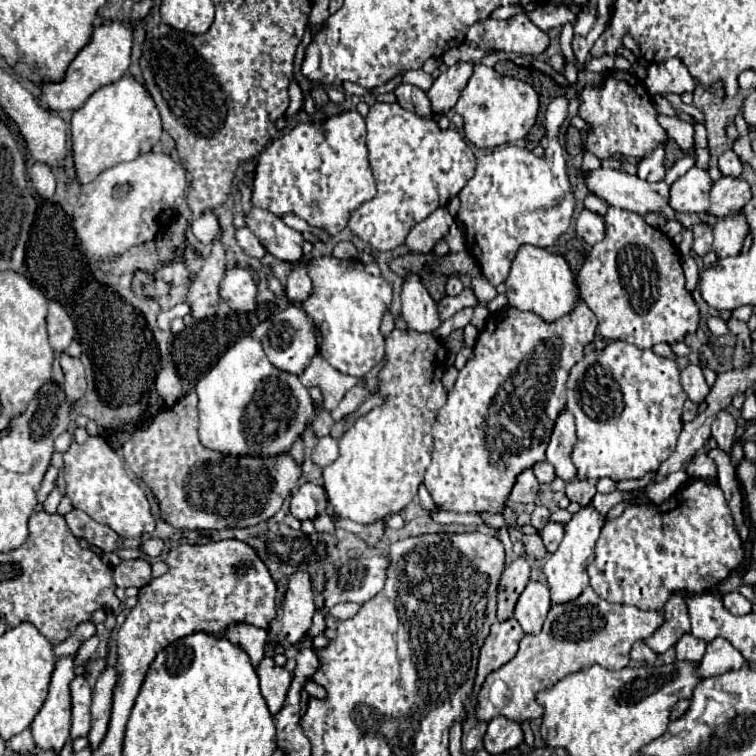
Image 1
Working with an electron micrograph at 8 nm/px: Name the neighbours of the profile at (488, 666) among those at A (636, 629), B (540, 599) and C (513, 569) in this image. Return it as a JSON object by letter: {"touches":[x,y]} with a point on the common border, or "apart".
{"A":{"touches":[507,661]},"B":{"touches":[519,624]},"C":{"touches":[505,619]}}

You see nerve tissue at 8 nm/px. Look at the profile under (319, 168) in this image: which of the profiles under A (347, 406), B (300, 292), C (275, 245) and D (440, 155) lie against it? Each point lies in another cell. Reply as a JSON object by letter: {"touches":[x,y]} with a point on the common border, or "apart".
{"A":"apart","B":"apart","C":{"touches":[267,210]},"D":{"touches":[371,172]}}

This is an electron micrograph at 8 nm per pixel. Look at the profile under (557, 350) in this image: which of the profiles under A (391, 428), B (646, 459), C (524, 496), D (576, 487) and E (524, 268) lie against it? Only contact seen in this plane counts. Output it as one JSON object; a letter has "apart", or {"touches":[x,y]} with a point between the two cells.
{"A":{"touches":[433,438]},"B":{"touches":[567,378]},"C":{"touches":[516,480]},"D":"apart","E":{"touches":[540,316]}}

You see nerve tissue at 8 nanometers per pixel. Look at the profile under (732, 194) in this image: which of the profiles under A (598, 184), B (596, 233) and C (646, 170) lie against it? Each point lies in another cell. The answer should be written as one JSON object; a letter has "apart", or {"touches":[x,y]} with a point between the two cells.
{"A":{"touches":[713,214]},"B":"apart","C":"apart"}

